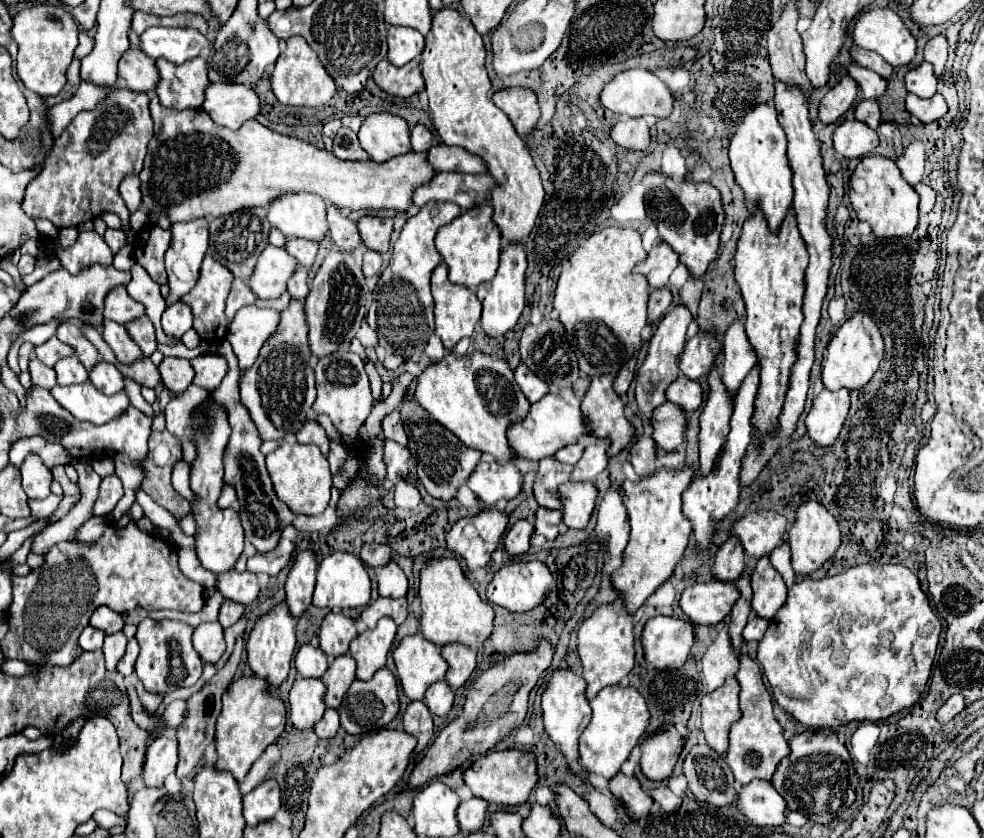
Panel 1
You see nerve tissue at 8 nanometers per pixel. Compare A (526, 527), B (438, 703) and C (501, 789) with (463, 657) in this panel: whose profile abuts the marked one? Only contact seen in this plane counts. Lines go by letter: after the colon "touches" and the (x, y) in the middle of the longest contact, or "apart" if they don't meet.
A: apart
B: touches (449, 685)
C: apart

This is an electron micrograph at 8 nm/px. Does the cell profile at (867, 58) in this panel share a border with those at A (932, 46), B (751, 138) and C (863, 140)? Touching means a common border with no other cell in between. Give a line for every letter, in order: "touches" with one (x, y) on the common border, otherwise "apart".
A: apart
B: apart
C: apart

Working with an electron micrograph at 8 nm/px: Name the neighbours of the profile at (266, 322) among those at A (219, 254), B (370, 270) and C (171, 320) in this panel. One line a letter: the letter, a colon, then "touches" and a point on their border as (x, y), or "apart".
A: apart
B: apart
C: apart

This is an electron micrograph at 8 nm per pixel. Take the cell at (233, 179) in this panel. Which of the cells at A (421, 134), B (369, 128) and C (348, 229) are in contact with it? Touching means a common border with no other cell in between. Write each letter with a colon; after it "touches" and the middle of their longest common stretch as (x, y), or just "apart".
A: touches (418, 152)
B: touches (389, 158)
C: touches (336, 207)

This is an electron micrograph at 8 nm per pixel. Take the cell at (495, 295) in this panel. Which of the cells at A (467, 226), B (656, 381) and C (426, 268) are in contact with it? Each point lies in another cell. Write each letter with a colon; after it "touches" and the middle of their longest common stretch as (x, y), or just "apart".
A: touches (496, 270)
B: apart
C: apart

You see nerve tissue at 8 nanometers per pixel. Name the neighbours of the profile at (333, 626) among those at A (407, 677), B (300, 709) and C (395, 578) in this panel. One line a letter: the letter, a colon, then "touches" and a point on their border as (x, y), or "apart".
A: apart
B: apart
C: apart

